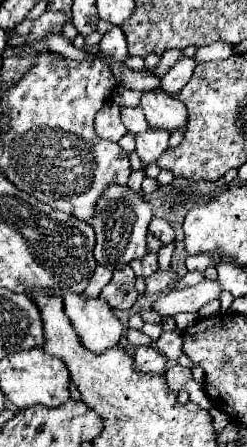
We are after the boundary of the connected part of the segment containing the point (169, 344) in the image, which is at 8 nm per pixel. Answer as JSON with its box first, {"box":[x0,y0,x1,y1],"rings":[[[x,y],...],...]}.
{"box":[155,330,183,360],"rings":[[[173,330],[173,332],[163,332],[161,338],[155,342],[157,350],[169,358],[169,360],[175,360],[181,356],[181,344],[183,344],[183,334],[179,330]]]}

